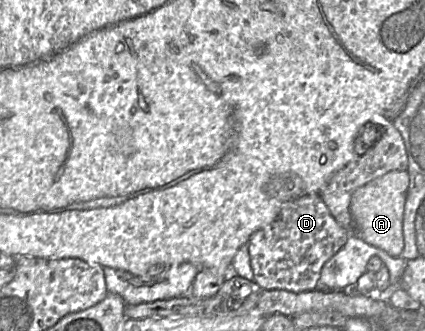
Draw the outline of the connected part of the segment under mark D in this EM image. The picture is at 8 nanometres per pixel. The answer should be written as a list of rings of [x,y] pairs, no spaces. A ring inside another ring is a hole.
[[[307,194],[286,203],[276,219],[257,230],[248,241],[253,281],[267,290],[314,290],[323,266],[345,245],[349,234],[331,215],[320,195]]]

